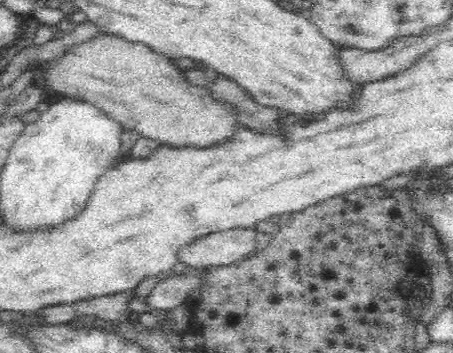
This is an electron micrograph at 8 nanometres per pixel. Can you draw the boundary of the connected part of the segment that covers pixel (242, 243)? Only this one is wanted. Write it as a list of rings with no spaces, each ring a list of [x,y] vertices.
[[[253,227],[217,231],[183,245],[178,259],[192,268],[224,266],[245,259],[256,252]]]

